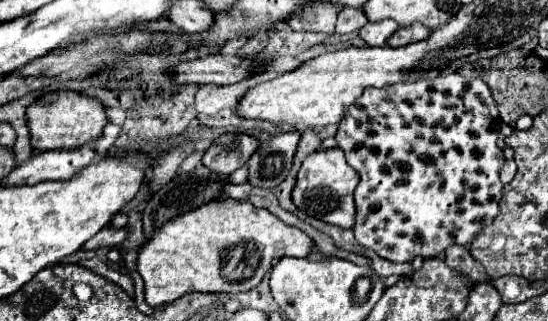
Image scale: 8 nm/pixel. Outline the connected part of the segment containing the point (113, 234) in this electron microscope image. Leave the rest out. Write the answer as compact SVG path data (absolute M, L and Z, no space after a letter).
M106 227L104 231L100 231L100 235L94 235L86 245L84 245L84 251L94 251L94 249L100 249L100 247L114 247L114 245L120 245L126 237L126 229L110 229Z

